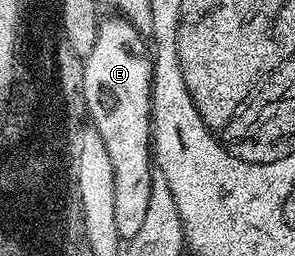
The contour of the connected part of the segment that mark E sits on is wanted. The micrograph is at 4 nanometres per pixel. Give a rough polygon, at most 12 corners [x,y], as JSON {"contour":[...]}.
{"contour":[[128,19],[98,20],[83,59],[90,126],[113,161],[120,240],[153,170],[153,59]]}

